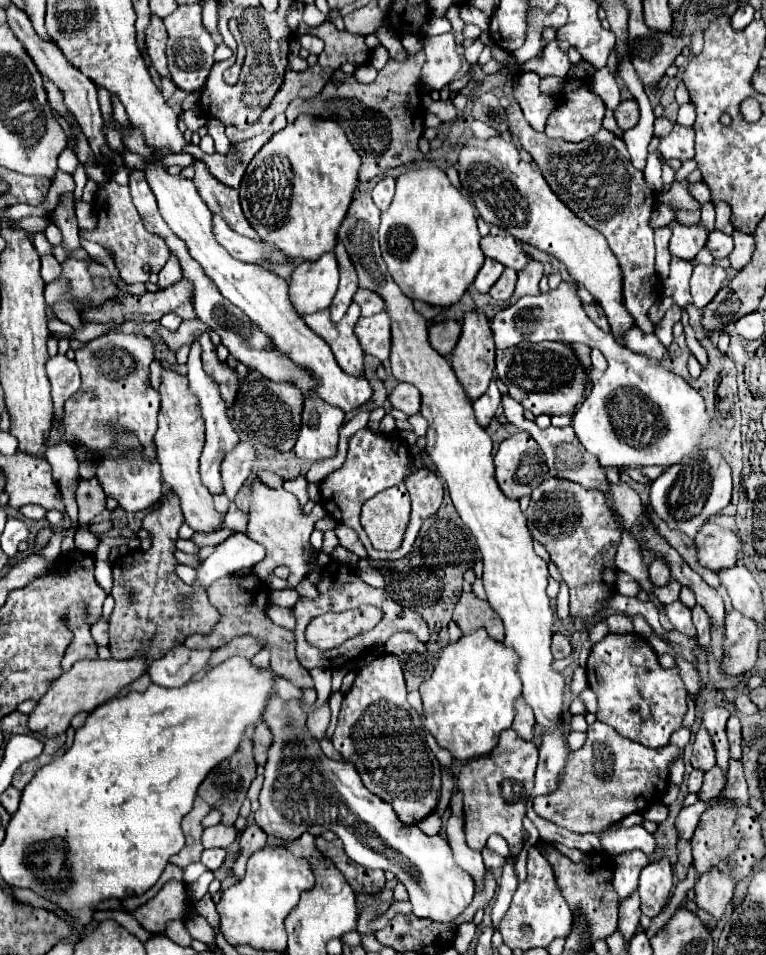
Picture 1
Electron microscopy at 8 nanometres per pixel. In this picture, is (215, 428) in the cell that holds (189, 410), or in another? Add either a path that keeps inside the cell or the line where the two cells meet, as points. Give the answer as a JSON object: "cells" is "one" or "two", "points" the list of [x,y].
{"cells":"two","points":[[187,376],[189,391],[192,391],[193,395],[197,396],[201,415],[205,420],[205,444],[199,459],[201,483],[213,495]]}

